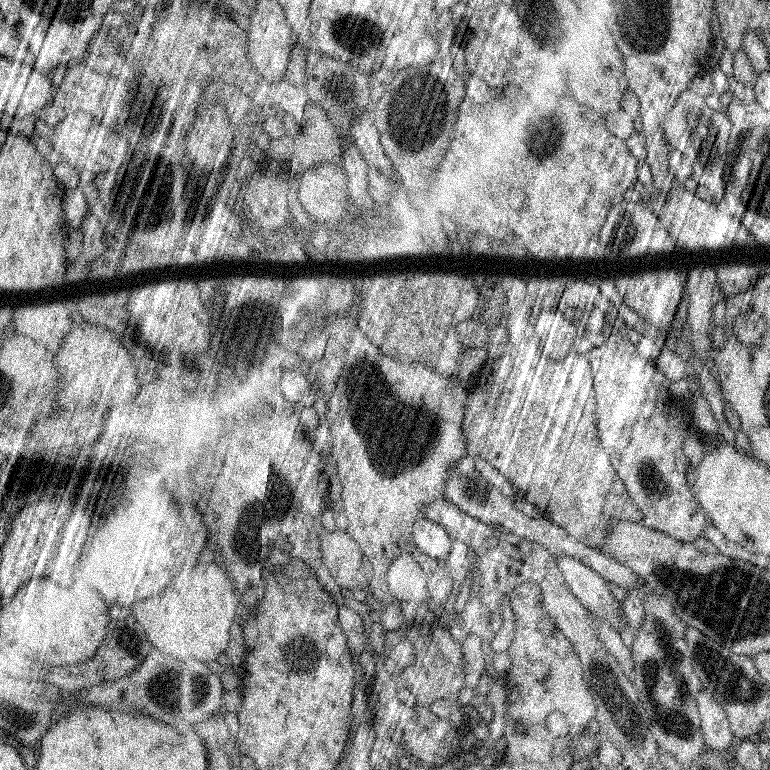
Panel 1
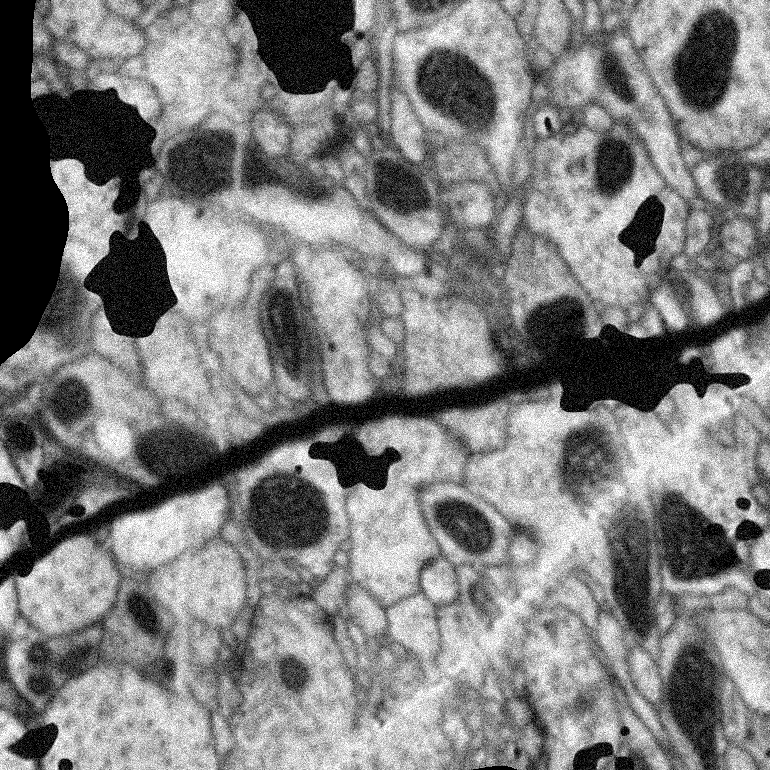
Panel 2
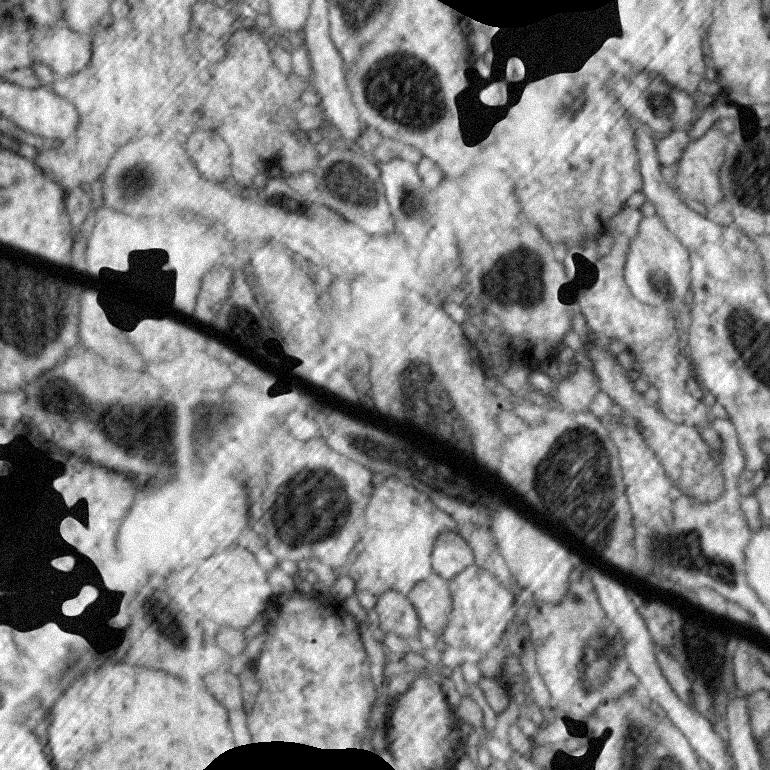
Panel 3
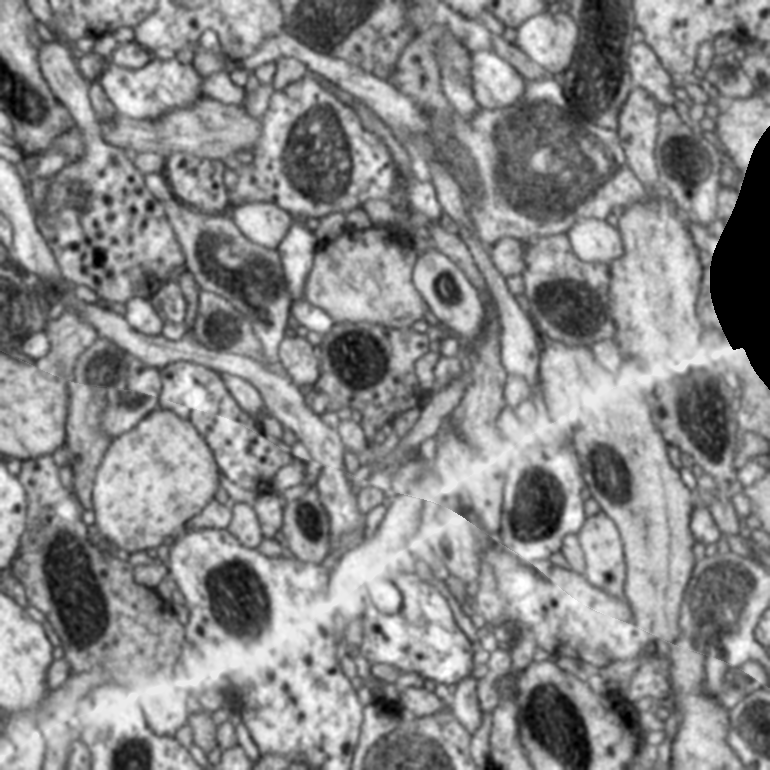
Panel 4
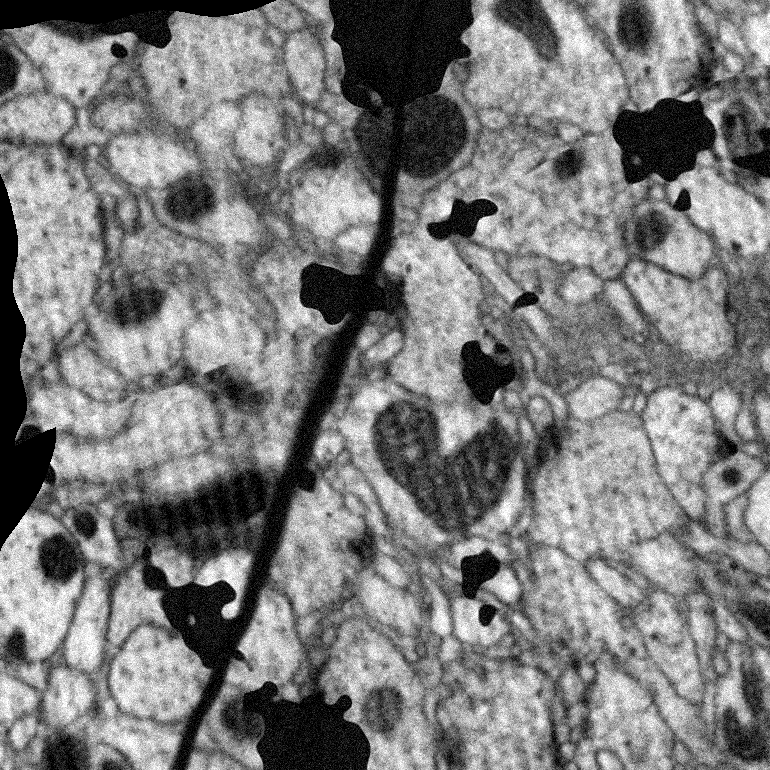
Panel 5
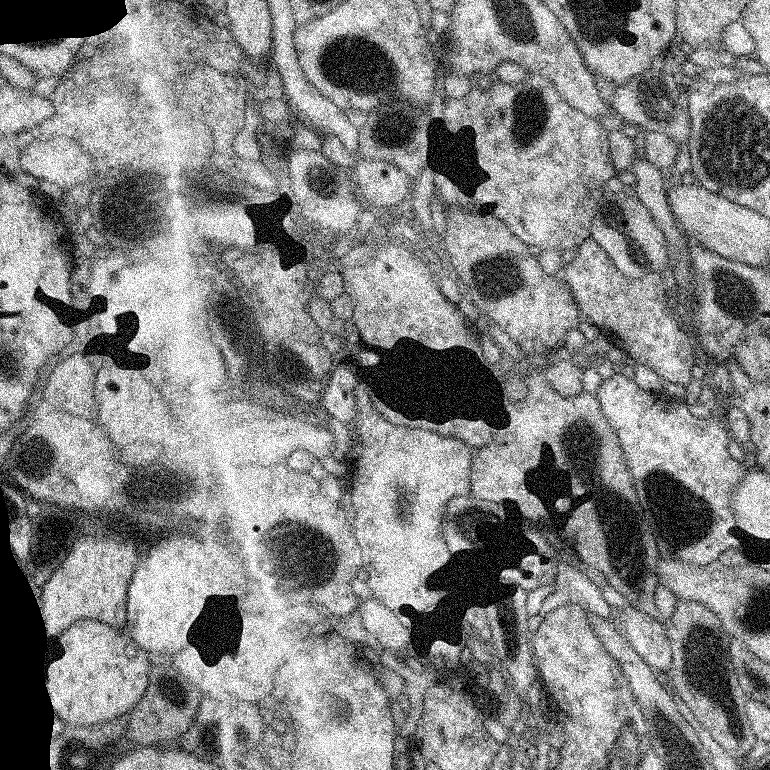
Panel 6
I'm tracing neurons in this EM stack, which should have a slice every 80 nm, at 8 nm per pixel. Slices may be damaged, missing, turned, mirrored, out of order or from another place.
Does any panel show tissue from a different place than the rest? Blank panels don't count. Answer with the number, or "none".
4

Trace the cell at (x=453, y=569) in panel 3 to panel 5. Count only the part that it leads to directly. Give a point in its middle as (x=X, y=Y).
(x=500, y=581)

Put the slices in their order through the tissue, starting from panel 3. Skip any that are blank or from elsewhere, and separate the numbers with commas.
3, 2, 6, 1, 5

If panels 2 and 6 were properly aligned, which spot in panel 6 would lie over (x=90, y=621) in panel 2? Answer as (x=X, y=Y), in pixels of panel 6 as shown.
(x=126, y=705)

